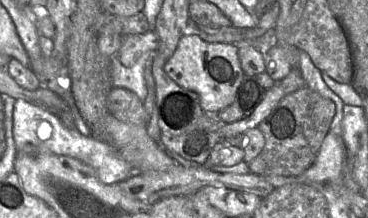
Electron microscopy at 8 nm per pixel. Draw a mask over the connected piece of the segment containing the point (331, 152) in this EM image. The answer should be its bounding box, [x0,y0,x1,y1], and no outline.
[302,132,346,183]

